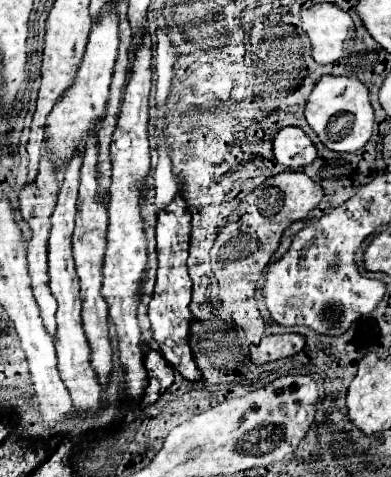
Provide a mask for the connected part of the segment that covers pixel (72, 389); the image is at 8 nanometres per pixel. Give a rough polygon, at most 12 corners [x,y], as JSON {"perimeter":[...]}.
{"perimeter":[[81,154],[63,170],[51,216],[49,288],[59,304],[59,374],[79,412],[101,384],[89,364],[71,256]]}

